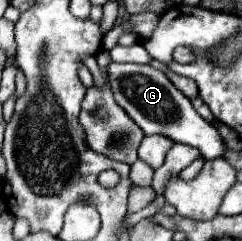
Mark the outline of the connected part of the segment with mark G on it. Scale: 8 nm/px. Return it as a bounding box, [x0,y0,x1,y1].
[109,62,225,158]

